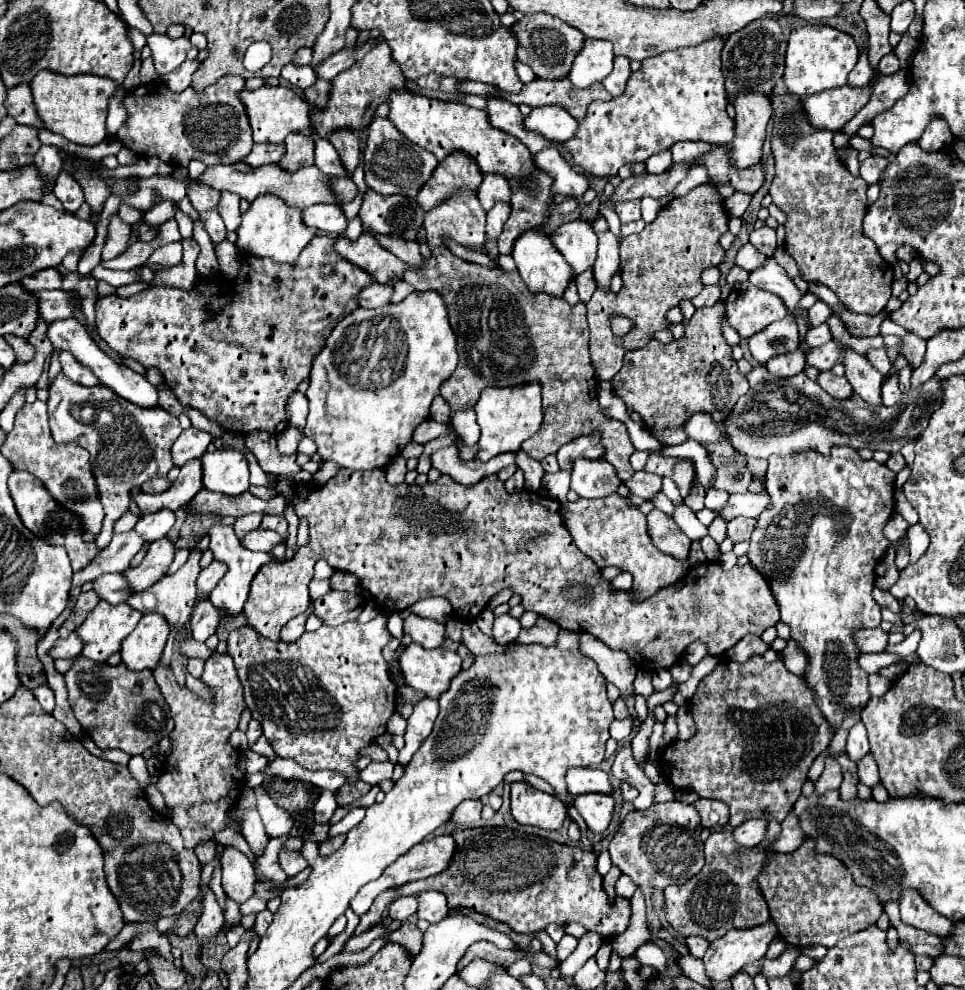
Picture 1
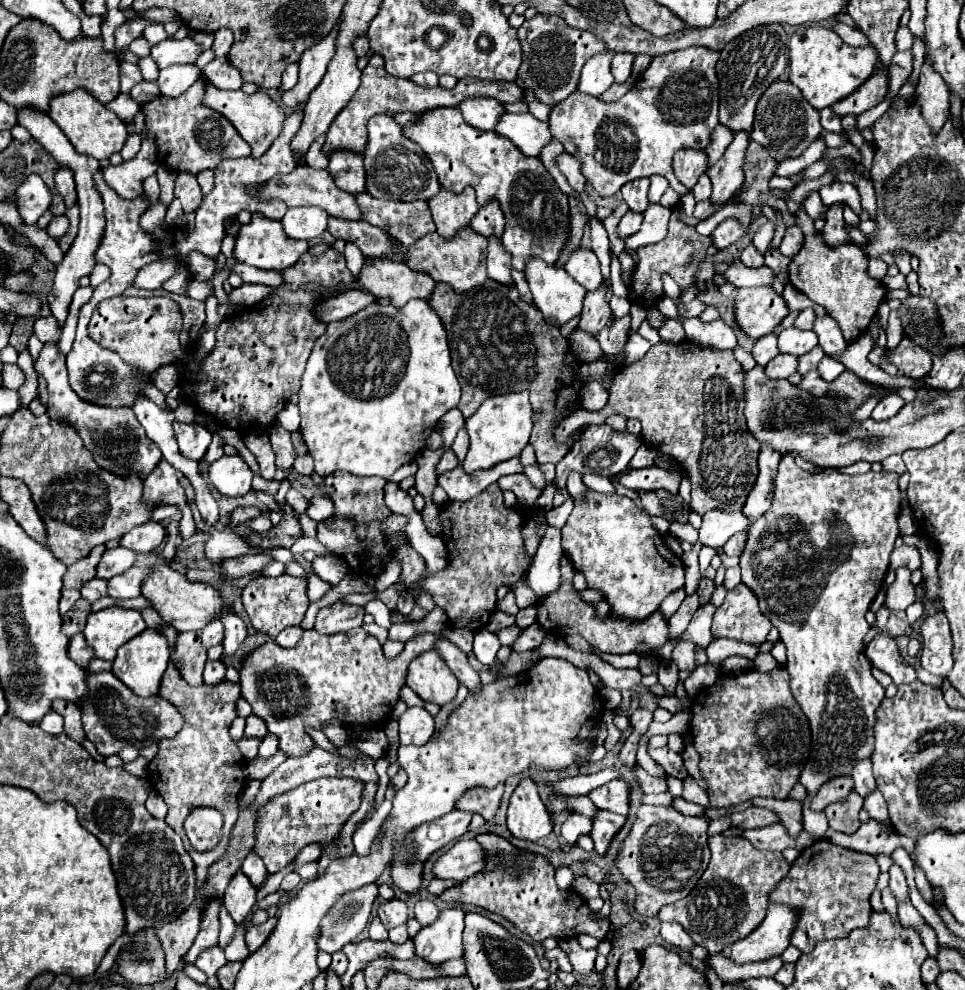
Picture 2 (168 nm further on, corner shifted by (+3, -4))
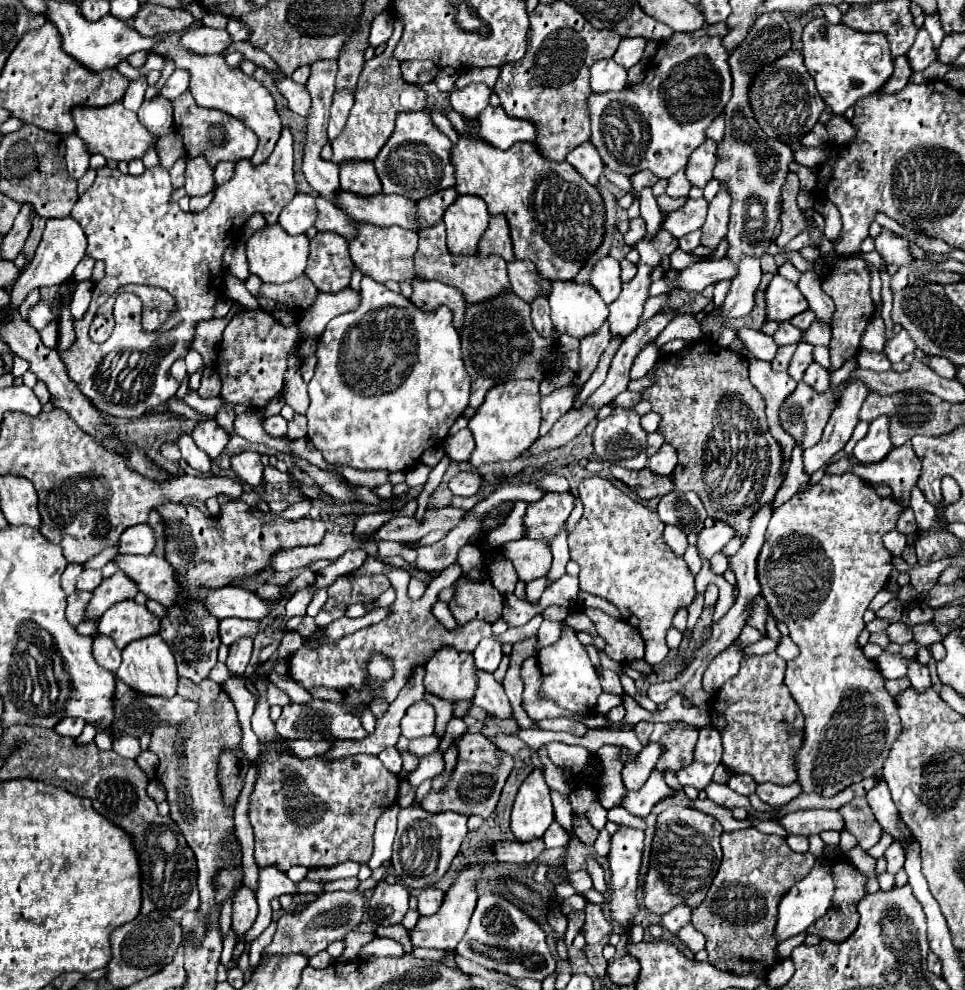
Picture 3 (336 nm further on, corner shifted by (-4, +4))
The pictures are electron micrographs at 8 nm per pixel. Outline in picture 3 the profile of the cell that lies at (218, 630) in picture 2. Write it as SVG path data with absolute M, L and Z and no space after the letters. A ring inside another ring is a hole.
M225 618L219 622L219 638L225 646L231 646L241 636L257 634L259 622L257 620L239 620L239 618Z

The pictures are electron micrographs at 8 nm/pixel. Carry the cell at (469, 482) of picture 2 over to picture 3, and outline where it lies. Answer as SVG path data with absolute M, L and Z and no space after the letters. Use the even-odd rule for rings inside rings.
M459 472L449 480L449 490L457 496L473 496L483 484L483 478L477 472Z

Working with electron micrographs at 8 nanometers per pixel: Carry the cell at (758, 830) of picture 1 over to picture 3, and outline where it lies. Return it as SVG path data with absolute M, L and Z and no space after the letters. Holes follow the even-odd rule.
M799 810L779 818L779 826L787 834L821 834L823 830L843 830L843 818L837 810Z

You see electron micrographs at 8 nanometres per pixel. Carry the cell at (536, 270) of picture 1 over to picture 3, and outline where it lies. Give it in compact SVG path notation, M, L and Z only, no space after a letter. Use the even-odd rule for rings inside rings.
M553 280L549 306L553 326L575 338L599 330L609 312L591 284L579 284L575 280Z

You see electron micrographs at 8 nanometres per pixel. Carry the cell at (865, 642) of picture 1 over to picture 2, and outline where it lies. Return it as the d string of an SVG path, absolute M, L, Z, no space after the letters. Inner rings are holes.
M876 634L864 652L872 666L886 672L896 686L916 680L916 670L904 662L896 640L886 634Z

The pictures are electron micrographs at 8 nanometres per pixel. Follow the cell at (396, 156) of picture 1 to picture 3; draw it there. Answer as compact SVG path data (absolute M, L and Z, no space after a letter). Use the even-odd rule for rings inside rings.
M427 110L421 112L401 112L395 120L395 132L381 148L379 156L373 160L373 166L379 174L385 194L423 194L431 196L439 190L451 188L455 184L453 164L449 158L451 142L441 134L429 118Z

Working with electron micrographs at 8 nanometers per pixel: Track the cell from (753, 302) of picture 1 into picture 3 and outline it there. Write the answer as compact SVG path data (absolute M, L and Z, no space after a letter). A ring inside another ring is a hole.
M773 276L771 284L765 290L765 304L767 304L767 320L791 320L795 314L807 310L807 300L799 292L797 284L785 280L783 276Z

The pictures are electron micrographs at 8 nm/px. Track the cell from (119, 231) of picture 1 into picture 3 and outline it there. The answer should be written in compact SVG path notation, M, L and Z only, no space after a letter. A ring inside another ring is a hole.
M283 128L275 150L263 164L253 164L251 160L235 162L235 176L227 184L221 184L213 190L213 200L203 212L193 214L193 216L189 216L189 212L183 212L177 204L171 202L172 191L173 186L169 172L161 166L147 168L141 176L121 174L117 168L111 170L109 166L103 166L97 170L97 178L95 178L93 186L83 196L79 196L79 200L75 202L73 212L71 212L71 216L81 224L81 228L87 234L89 244L87 244L85 254L93 260L103 260L107 268L105 268L105 278L93 286L93 300L91 300L89 310L85 312L83 320L75 320L75 336L77 336L75 344L61 358L67 366L67 374L71 376L71 380L75 380L79 390L99 410L103 410L111 416L139 418L145 414L147 408L165 402L167 398L171 398L177 392L179 384L171 378L169 368L177 358L187 354L189 344L195 334L195 324L199 320L213 318L213 306L215 306L217 296L221 294L219 292L221 276L223 276L221 256L223 256L223 250L233 244L233 240L227 240L227 238L237 236L253 212L261 212L269 224L277 222L283 206L289 204L289 200L293 200L293 196L297 194L295 180L293 180L293 134L291 134L291 128ZM125 284L147 284L147 286L165 288L171 296L175 296L179 310L175 316L171 316L167 320L165 330L145 334L141 330L141 322L139 322L142 302L132 293L120 293L113 310L115 330L109 336L109 340L105 340L103 344L95 344L93 340L89 340L89 326L93 322L93 316L95 316L99 304L103 304L111 294L115 294L115 290L119 290Z

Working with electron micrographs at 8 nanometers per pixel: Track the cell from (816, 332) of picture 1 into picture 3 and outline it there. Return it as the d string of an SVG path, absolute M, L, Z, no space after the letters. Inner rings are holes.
M781 322L781 328L775 332L775 342L779 346L785 346L785 344L799 344L801 342L801 336L803 336L803 330L795 328L793 324L789 322Z

